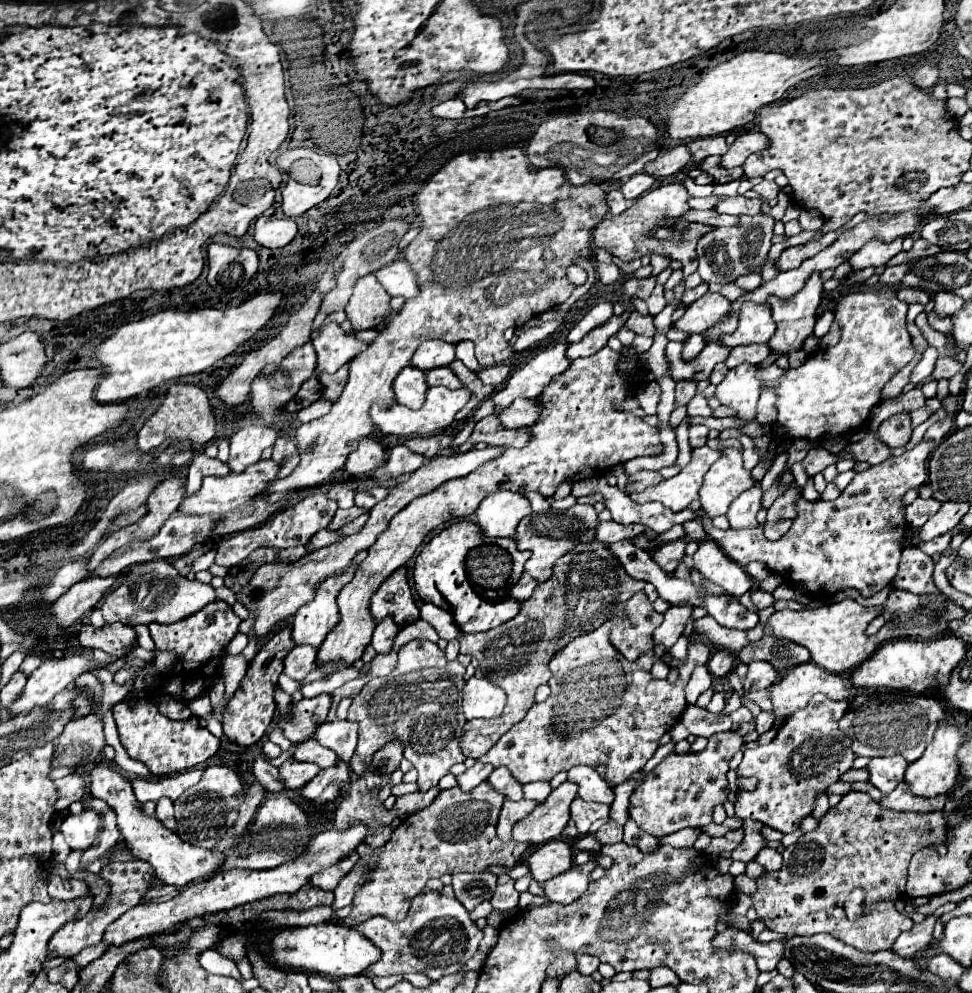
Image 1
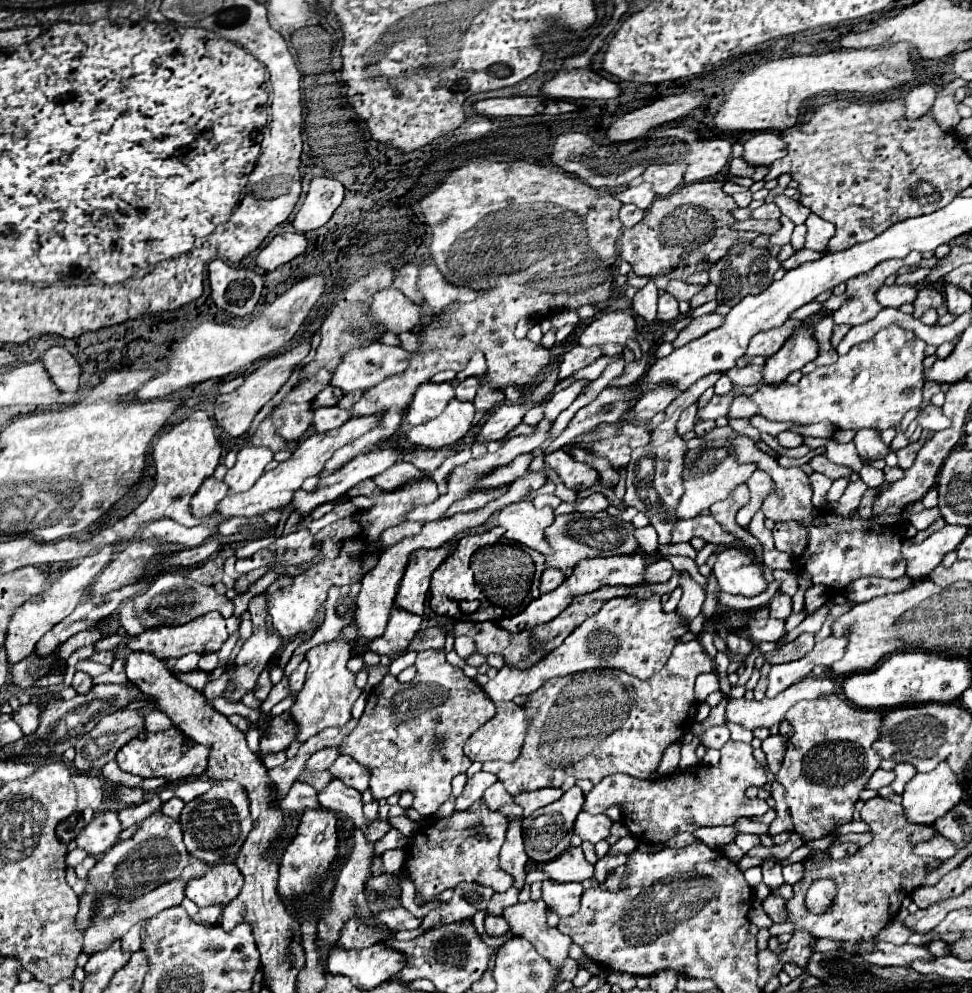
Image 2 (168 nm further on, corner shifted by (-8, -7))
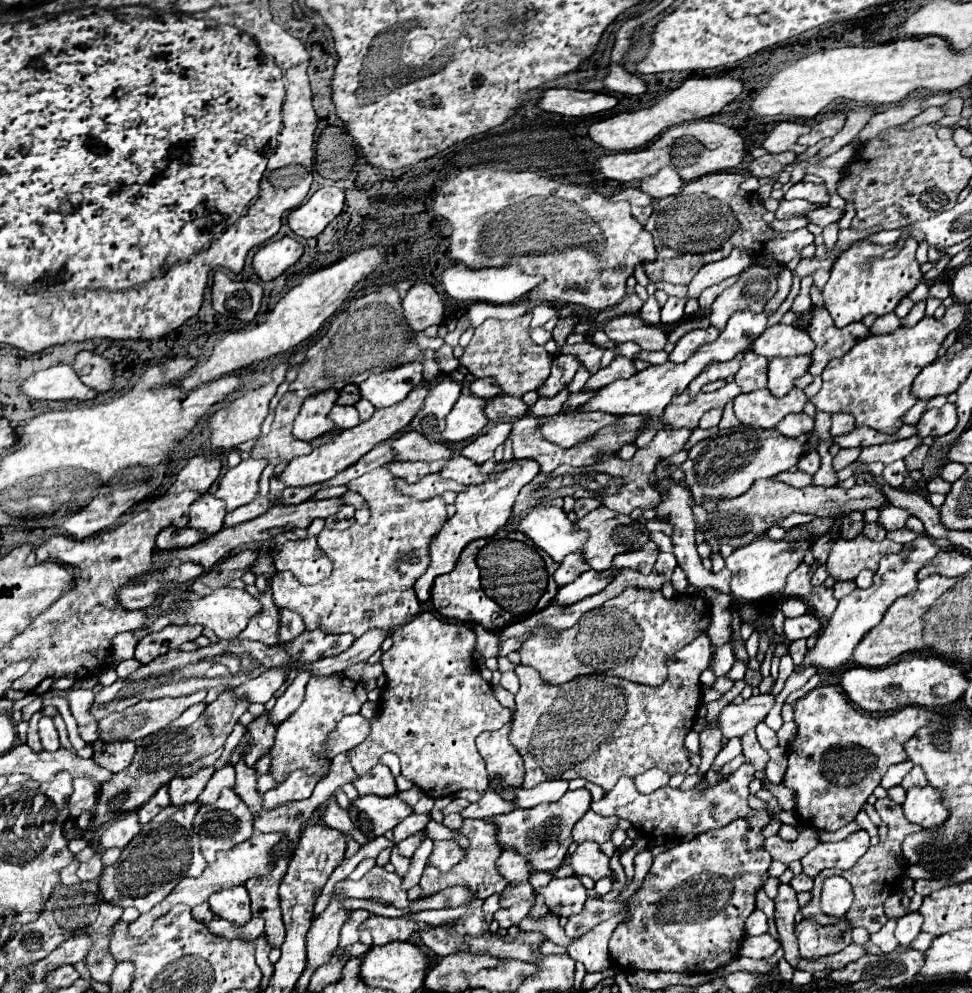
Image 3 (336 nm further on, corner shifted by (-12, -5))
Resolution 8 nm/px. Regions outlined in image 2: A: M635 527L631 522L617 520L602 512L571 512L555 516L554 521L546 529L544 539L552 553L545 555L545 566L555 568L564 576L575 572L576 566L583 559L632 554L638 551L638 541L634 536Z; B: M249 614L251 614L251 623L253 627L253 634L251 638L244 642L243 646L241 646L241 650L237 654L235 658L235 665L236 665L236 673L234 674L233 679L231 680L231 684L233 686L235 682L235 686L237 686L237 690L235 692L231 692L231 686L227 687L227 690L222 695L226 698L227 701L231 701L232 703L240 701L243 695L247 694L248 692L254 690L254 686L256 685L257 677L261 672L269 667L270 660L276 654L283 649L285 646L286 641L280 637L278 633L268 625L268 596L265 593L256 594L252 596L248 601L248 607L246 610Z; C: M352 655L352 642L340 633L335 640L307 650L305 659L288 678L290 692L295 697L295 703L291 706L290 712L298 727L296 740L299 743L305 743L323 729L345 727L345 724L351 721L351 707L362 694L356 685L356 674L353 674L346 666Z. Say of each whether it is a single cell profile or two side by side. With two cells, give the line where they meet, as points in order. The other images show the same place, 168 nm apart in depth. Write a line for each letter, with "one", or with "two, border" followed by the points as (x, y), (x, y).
A: one
B: one
C: two, border (304, 660), (307, 662), (305, 679), (302, 688), (293, 695)

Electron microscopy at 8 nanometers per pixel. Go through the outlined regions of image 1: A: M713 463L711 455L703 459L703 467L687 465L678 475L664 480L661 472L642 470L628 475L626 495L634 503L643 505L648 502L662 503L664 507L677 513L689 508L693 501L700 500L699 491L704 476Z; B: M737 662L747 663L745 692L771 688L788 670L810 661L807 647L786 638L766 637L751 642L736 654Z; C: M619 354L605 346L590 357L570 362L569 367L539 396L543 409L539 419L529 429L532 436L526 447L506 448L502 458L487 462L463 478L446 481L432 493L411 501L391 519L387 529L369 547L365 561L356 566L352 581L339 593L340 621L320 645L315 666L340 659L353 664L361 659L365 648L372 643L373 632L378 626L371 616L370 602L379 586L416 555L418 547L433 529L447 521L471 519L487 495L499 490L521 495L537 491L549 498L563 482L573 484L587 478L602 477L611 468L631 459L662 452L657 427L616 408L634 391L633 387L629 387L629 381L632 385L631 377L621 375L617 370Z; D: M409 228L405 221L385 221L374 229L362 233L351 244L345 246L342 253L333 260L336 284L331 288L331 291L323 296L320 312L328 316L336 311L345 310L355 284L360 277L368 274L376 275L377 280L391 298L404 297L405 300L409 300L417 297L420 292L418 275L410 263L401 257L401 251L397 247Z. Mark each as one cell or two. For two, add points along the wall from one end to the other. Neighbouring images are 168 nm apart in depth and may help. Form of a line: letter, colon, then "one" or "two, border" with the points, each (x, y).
A: two, border (664, 480), (655, 485), (648, 486), (640, 493), (632, 493), (630, 495)
B: two, border (747, 663), (757, 659), (766, 660), (781, 676)
C: one
D: two, border (400, 257), (398, 256), (373, 273)

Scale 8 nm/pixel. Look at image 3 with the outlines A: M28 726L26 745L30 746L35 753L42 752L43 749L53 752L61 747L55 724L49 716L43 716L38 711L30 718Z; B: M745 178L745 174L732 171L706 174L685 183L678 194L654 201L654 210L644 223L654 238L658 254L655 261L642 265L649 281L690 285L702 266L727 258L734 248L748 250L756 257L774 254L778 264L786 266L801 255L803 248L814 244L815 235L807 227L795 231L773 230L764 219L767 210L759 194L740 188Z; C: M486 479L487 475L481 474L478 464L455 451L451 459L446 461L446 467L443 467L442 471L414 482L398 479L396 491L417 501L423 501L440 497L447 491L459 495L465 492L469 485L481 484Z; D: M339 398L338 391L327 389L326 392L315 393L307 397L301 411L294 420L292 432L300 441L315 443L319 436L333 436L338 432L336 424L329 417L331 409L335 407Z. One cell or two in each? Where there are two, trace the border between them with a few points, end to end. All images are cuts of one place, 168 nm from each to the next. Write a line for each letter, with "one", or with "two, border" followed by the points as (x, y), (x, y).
A: two, border (43, 716), (37, 723), (38, 736), (43, 748)
B: one
C: two, border (437, 473), (452, 479), (467, 486)
D: one

